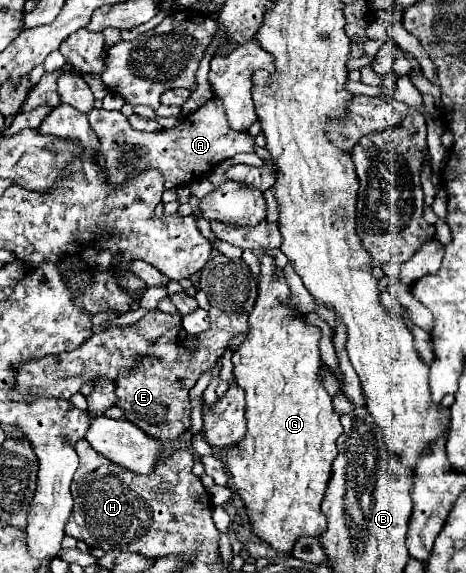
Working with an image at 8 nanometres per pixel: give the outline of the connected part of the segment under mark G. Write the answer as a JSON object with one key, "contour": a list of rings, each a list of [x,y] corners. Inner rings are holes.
{"contour":[[[271,256],[261,258],[261,278],[259,294],[249,314],[251,332],[245,342],[233,354],[233,376],[237,386],[245,392],[247,402],[247,434],[237,446],[227,450],[227,470],[235,492],[241,496],[251,532],[263,540],[269,548],[277,552],[293,552],[295,542],[301,536],[319,538],[325,534],[325,516],[321,512],[321,502],[331,478],[331,466],[337,458],[337,438],[343,432],[339,416],[331,410],[331,396],[321,386],[321,356],[319,356],[319,328],[307,324],[297,310],[279,304],[281,298],[289,298],[291,290],[281,274],[281,268],[273,266]]]}

